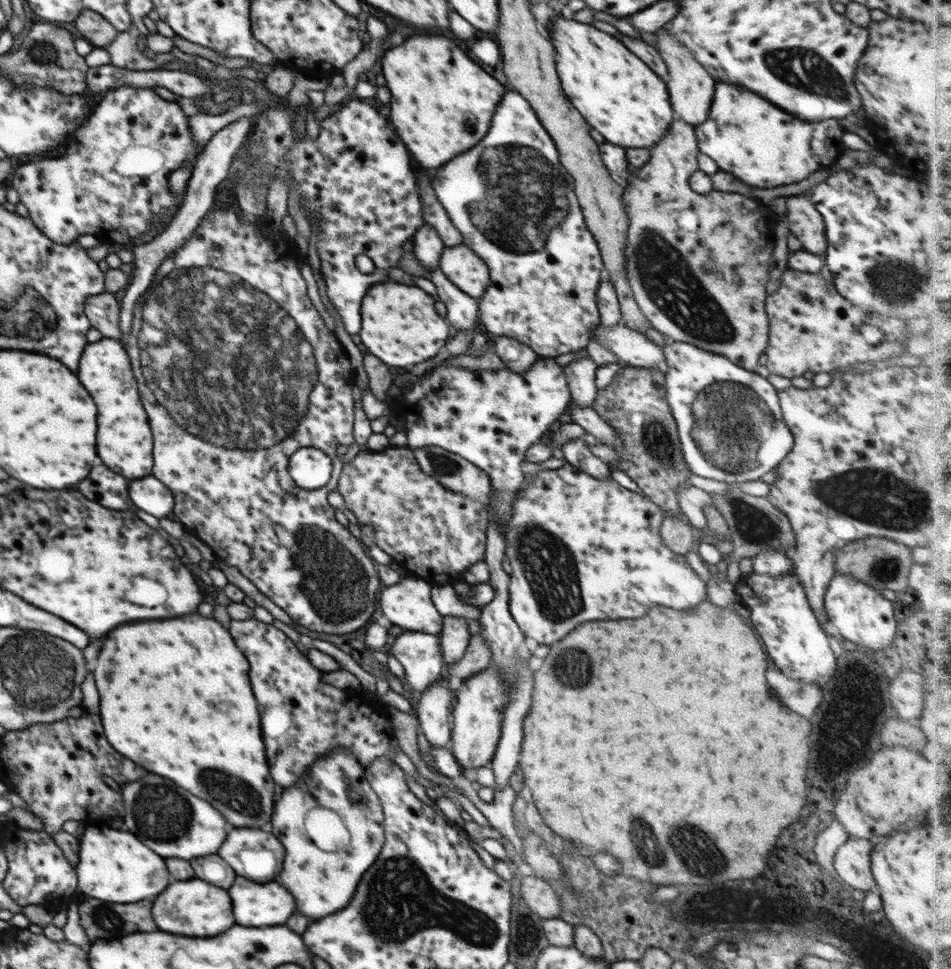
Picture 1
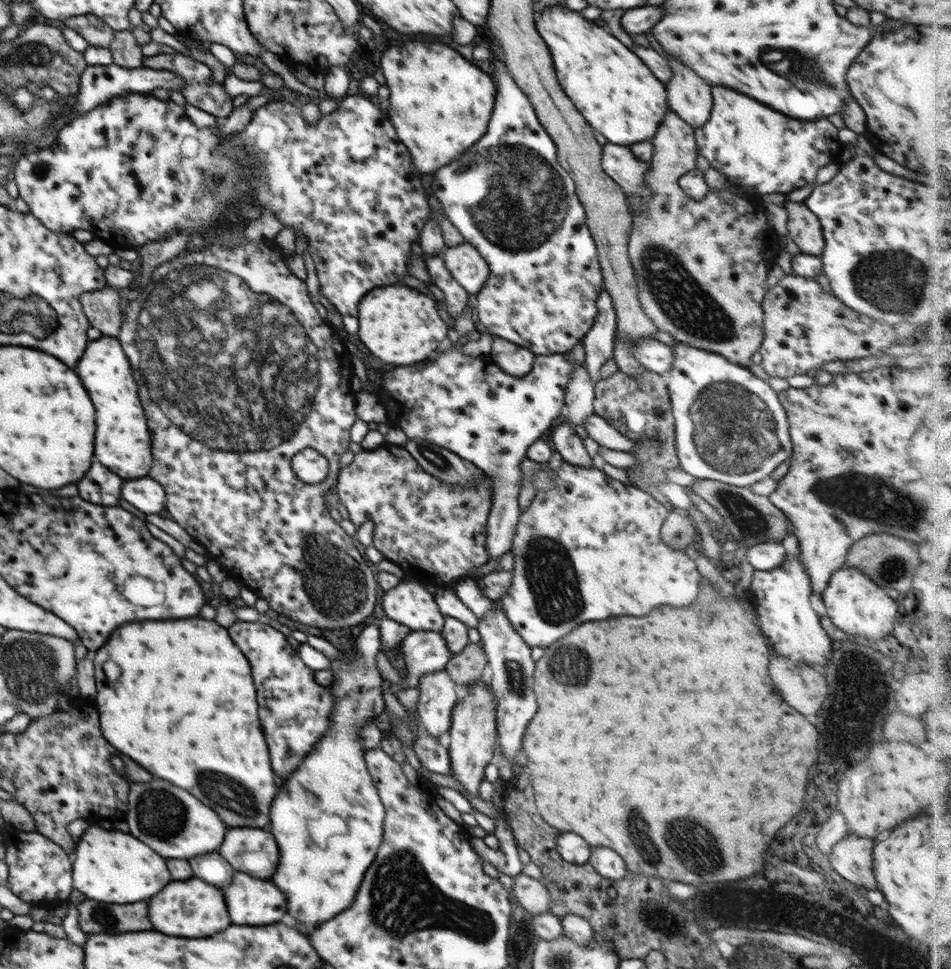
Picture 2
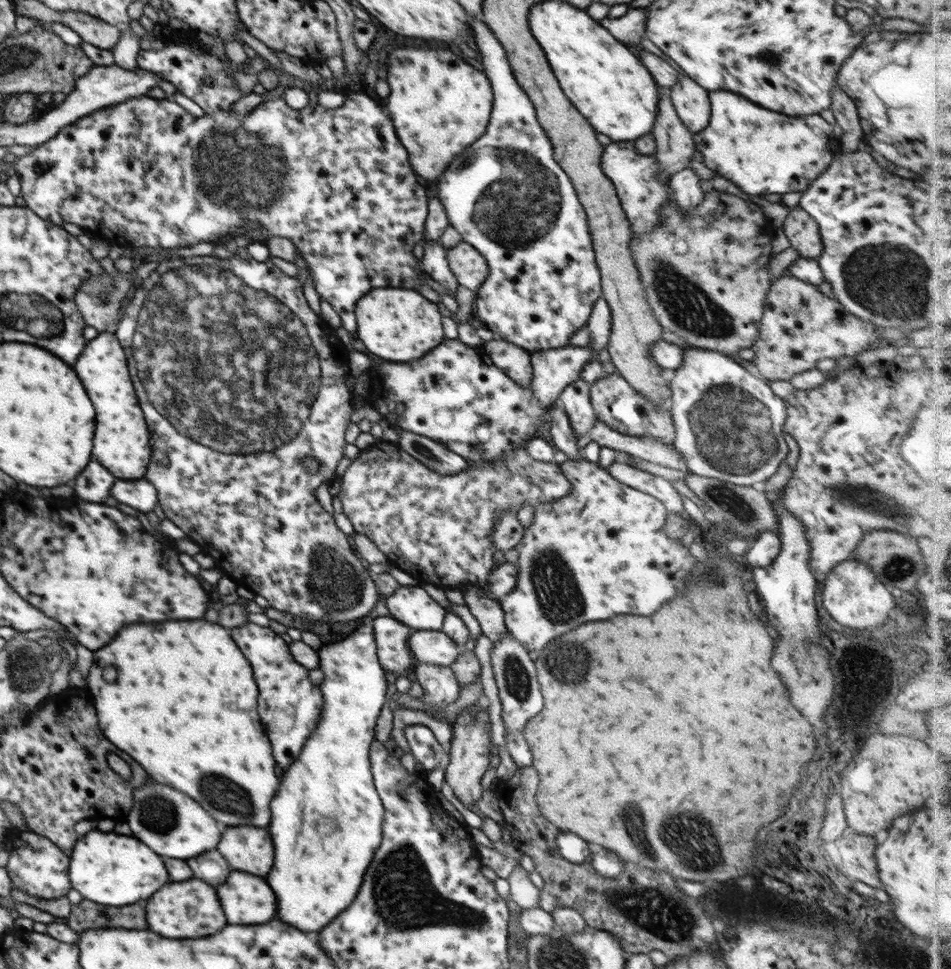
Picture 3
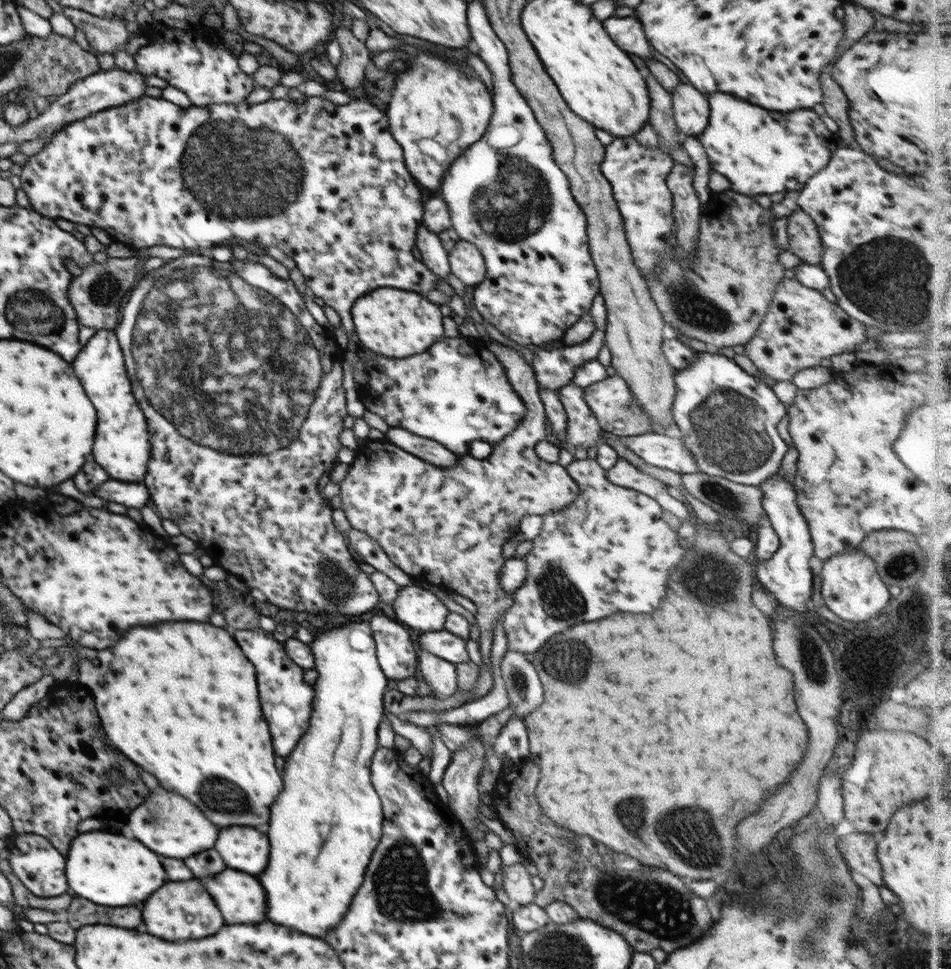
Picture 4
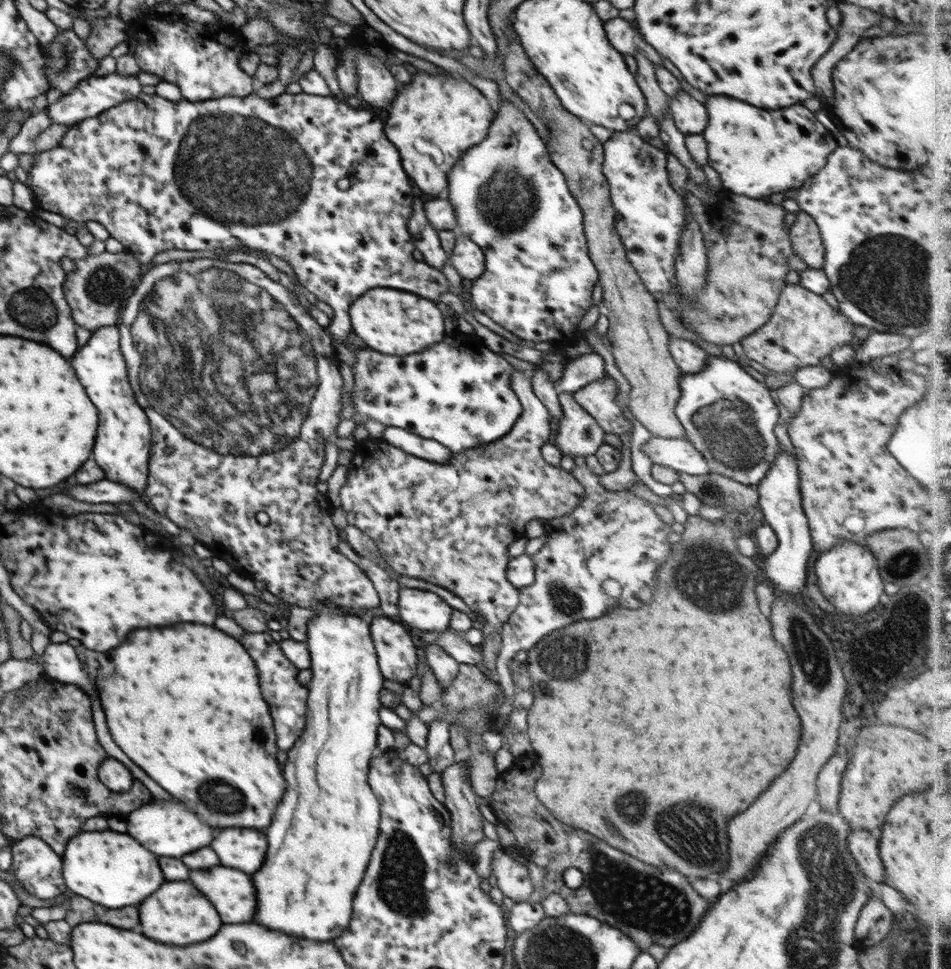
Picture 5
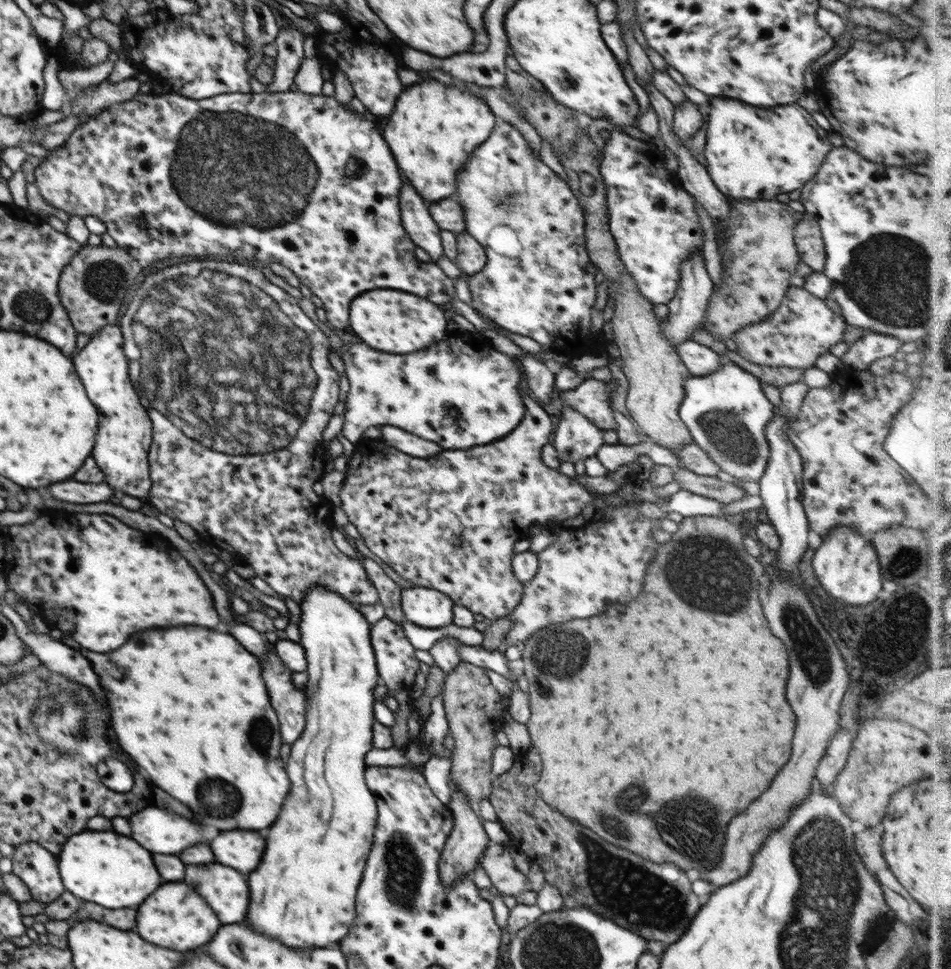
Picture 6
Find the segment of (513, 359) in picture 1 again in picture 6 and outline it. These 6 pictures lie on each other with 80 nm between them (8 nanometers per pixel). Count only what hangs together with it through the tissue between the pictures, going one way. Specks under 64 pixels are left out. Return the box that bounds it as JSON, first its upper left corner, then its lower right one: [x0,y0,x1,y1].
[339,391,591,621]

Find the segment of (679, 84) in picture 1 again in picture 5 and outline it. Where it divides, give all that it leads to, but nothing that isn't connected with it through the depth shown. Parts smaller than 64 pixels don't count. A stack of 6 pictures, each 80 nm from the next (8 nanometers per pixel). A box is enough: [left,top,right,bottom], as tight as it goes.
[669,88,708,136]

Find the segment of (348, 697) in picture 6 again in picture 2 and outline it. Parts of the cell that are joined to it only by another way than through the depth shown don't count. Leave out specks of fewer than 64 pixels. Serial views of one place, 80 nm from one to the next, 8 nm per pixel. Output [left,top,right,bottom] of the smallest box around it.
[270,622,386,926]

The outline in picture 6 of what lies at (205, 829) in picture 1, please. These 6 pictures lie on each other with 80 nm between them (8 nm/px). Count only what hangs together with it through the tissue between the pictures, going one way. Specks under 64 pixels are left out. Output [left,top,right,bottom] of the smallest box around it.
[129,806,204,854]

